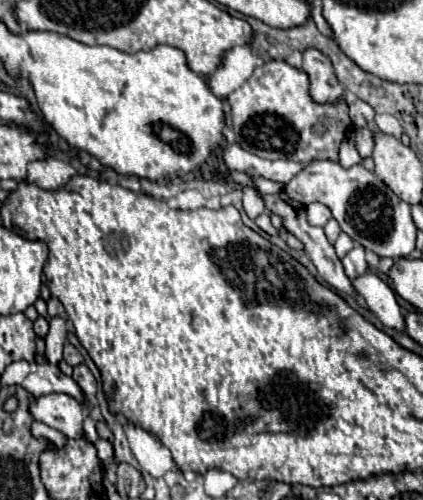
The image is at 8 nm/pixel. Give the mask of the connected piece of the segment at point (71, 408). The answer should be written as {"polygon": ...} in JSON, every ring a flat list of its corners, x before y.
{"polygon":[[52,393,52,395,38,397,30,411,36,421,42,421,52,429,62,431,68,439,80,439,80,435,84,435,82,405,70,395]]}

